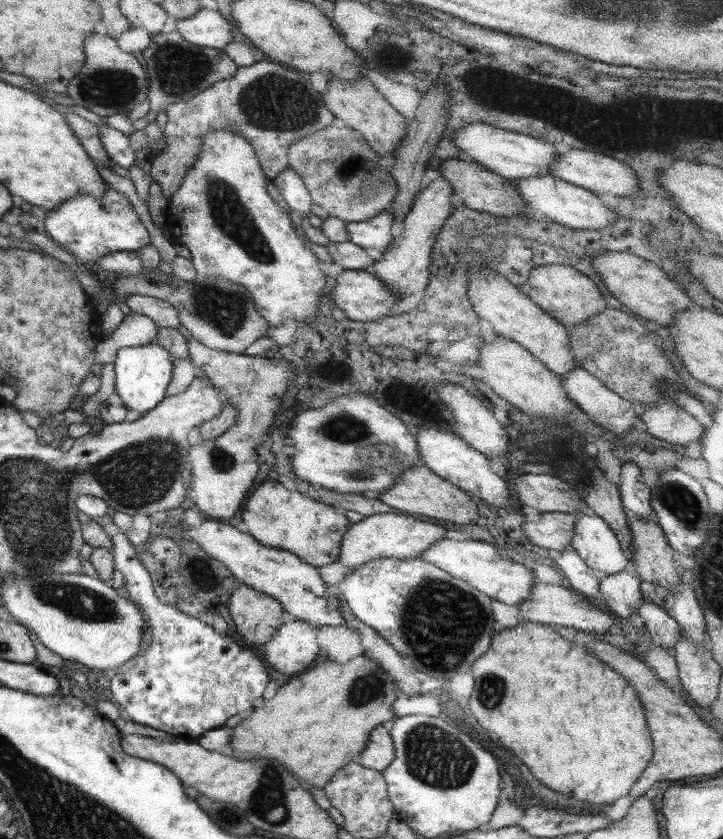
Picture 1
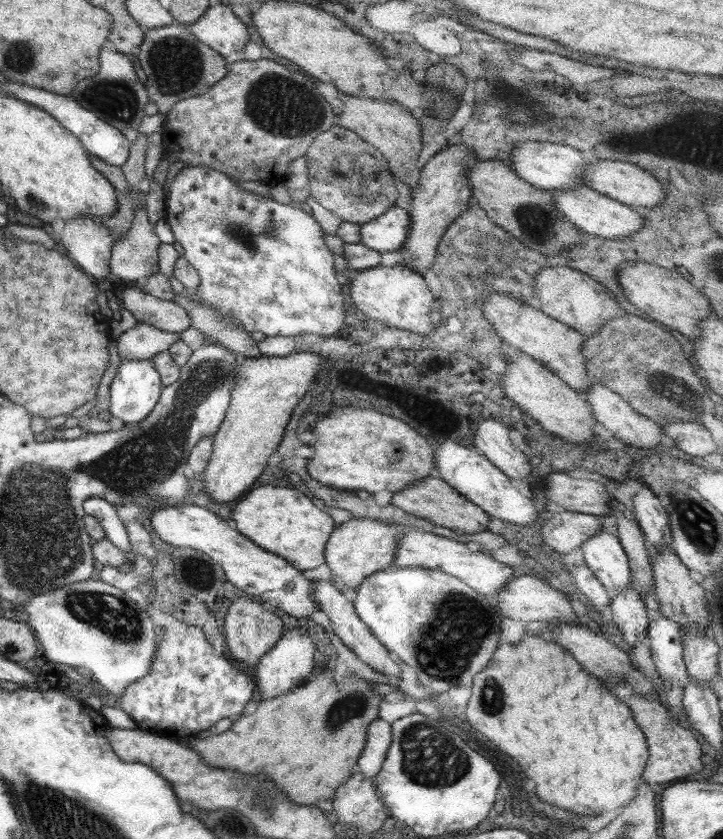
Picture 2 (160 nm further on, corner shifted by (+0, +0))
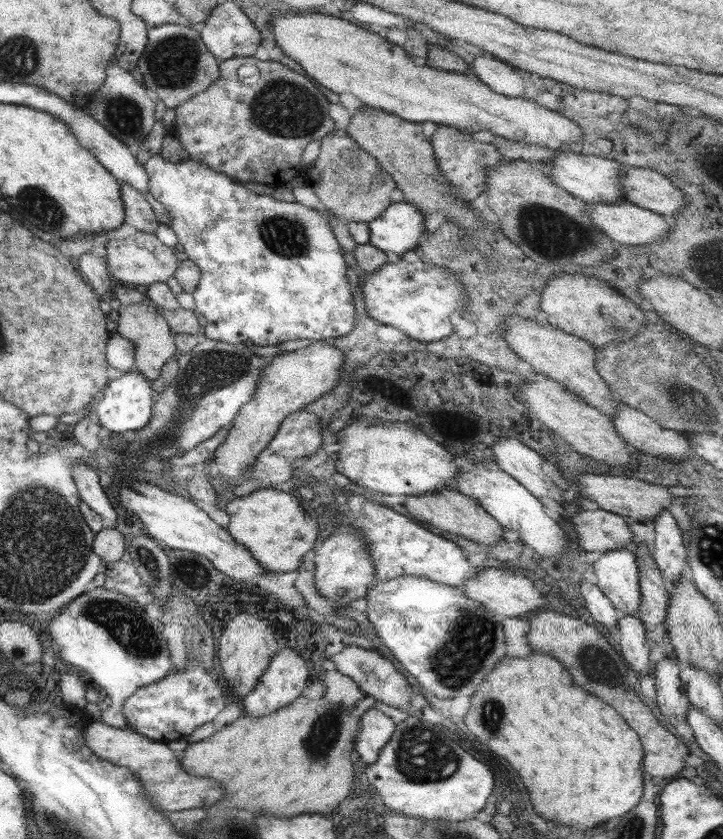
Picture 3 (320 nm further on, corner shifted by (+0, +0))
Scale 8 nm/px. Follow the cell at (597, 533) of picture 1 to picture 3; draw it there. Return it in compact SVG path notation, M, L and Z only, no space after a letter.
M631 548L603 552L592 564L596 587L619 615L638 616L640 588L638 566Z

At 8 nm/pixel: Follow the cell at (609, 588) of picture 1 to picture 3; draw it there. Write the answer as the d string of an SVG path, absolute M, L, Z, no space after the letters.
M628 614L619 615L616 627L618 632L616 639L621 650L620 655L629 669L644 676L646 668L649 666L647 659L649 647L641 621L638 617L633 618Z

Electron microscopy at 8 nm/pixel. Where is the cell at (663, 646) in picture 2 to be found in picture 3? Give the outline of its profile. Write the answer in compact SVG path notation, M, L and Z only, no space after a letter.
M673 654L673 657L657 662L655 667L656 704L665 721L686 715L690 708L685 689L678 677L677 662Z

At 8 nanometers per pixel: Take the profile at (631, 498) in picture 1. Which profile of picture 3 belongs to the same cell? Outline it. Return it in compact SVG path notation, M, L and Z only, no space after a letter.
M667 509L662 510L651 524L655 531L653 546L656 567L669 582L676 584L688 562L682 533Z

